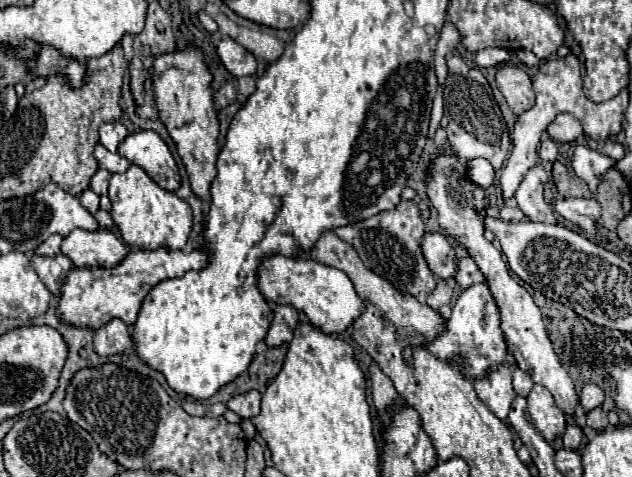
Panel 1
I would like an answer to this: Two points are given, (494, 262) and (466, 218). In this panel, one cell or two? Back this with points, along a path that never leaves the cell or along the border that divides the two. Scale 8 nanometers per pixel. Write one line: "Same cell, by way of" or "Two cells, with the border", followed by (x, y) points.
Same cell, by way of (477, 240)

